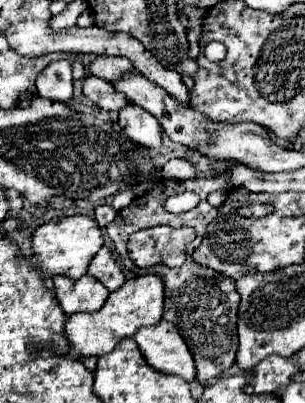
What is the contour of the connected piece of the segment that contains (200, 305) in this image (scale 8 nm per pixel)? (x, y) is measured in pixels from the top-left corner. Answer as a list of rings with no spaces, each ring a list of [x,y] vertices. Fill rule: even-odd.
[[[185,262],[181,268],[155,266],[149,272],[157,272],[163,278],[165,288],[165,314],[163,320],[173,322],[183,334],[197,366],[197,382],[207,384],[211,378],[219,378],[229,372],[235,364],[237,352],[237,308],[239,294],[235,290],[235,280],[213,272],[211,268],[199,266],[195,262]]]

